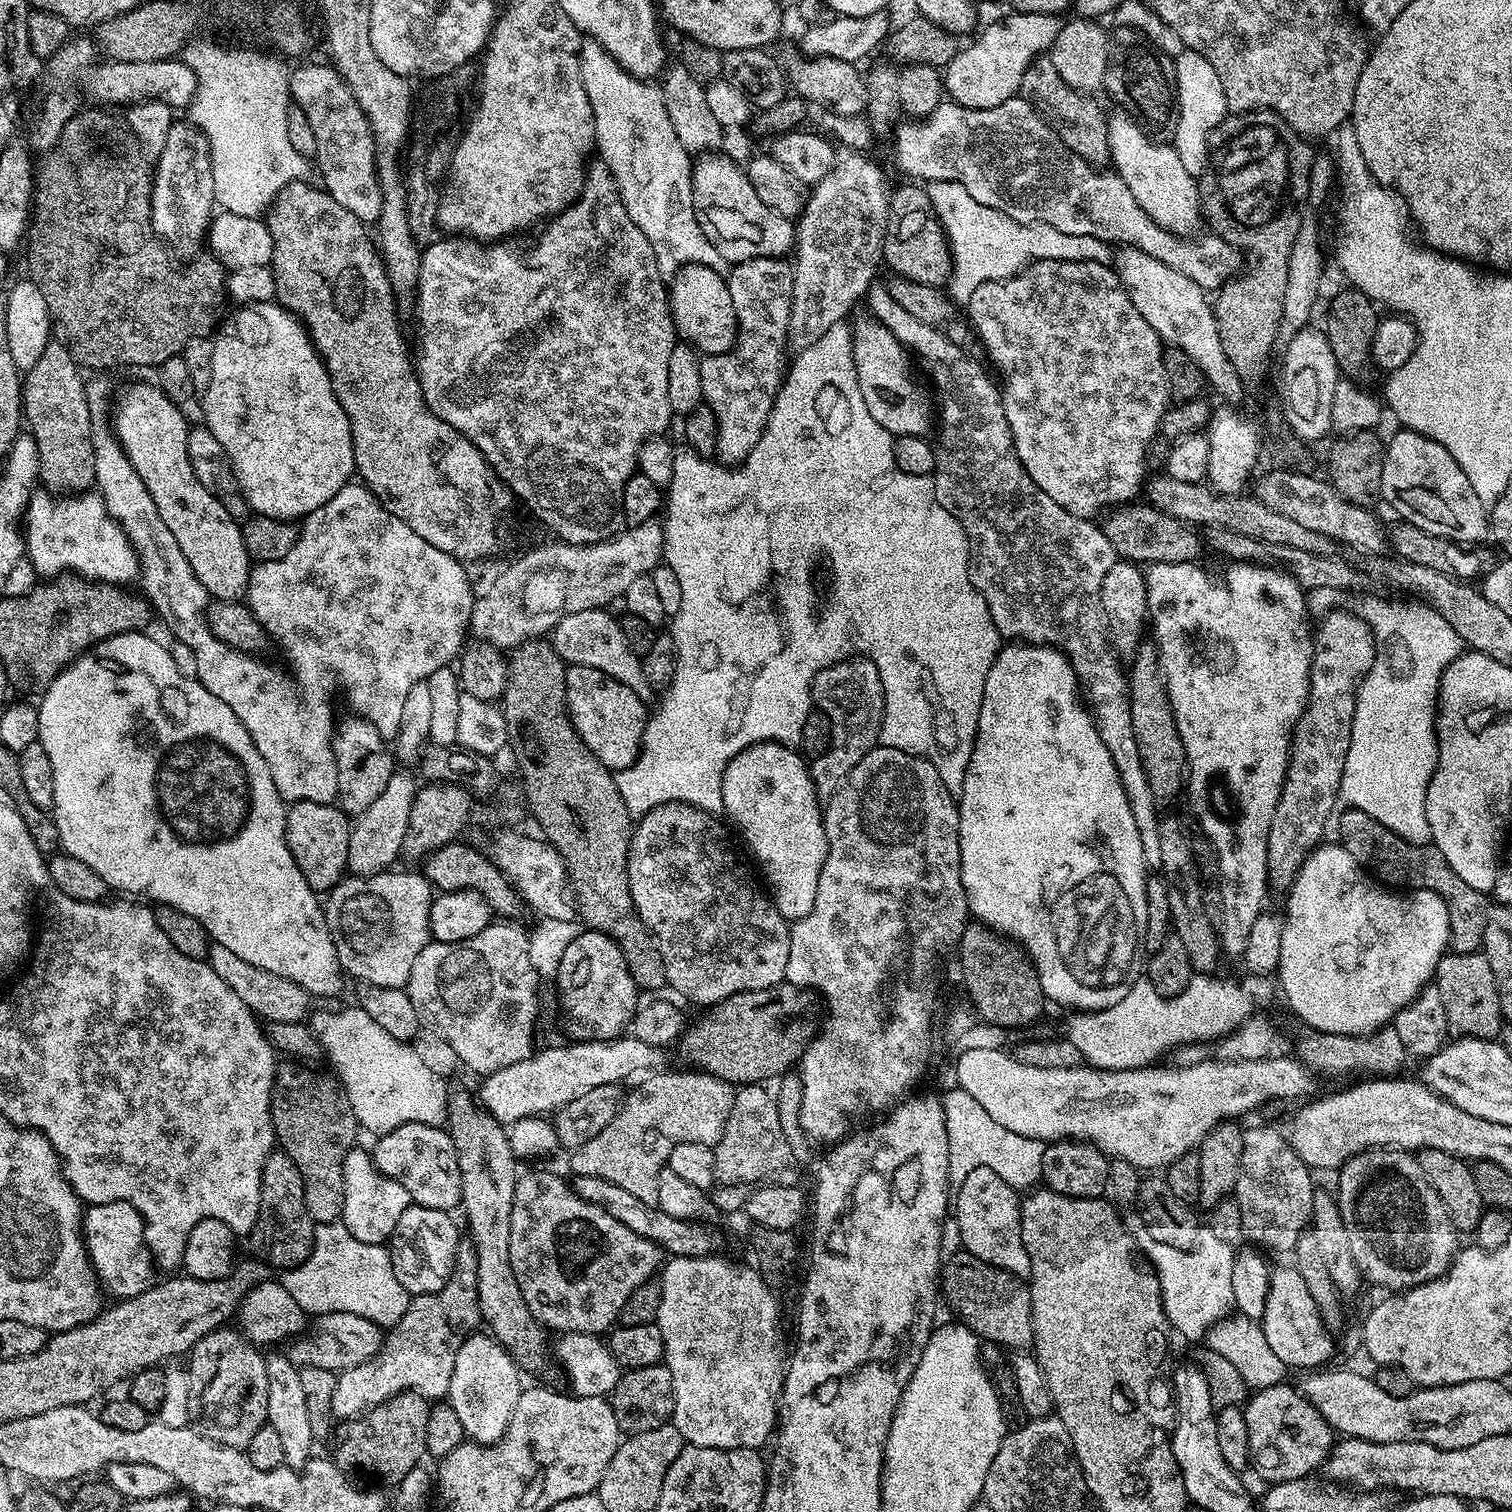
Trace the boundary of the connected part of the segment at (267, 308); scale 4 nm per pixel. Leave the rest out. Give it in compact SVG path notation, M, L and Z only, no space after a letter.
M279 302L245 304L235 310L237 312L233 316L231 313L219 325L220 337L215 337L214 340L214 362L210 374L210 386L202 394L202 400L204 400L202 420L212 431L214 438L218 438L218 442L222 442L222 446L232 463L232 475L235 483L238 488L240 484L240 492L244 495L245 502L252 507L251 511L275 520L296 522L314 510L318 510L318 506L330 502L330 498L334 498L334 494L338 494L338 490L342 490L342 486L353 479L356 463L354 462L350 422L346 418L346 410L342 410L342 406L334 394L330 374L326 370L323 360L320 359L320 353L312 345L312 338L308 334L308 329L304 327L303 322L295 314L285 310Z

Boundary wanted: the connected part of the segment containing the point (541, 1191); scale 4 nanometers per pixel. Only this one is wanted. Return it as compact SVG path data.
M521 1171L517 1175L514 1186L514 1202L510 1210L510 1266L514 1270L514 1278L518 1278L522 1298L526 1298L526 1306L530 1306L530 1312L534 1314L534 1318L540 1320L545 1329L551 1330L553 1333L556 1331L556 1334L566 1332L607 1333L619 1321L620 1311L623 1304L626 1303L626 1298L630 1298L630 1294L634 1294L634 1290L638 1290L638 1286L642 1286L647 1280L653 1279L657 1275L662 1264L660 1256L662 1257L662 1249L657 1244L642 1238L642 1234L636 1234L634 1230L630 1230L630 1226L622 1226L622 1222L618 1222L618 1218L611 1216L600 1205L583 1200L576 1193L575 1187L569 1181L567 1184L562 1177L555 1176L552 1172Z

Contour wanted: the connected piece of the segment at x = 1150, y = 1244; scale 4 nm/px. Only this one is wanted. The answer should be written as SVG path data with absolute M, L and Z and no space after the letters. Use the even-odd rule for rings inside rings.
M1206 1226L1198 1230L1198 1242L1188 1252L1174 1250L1174 1246L1165 1246L1163 1242L1154 1242L1154 1238L1145 1235L1143 1255L1148 1255L1147 1263L1151 1271L1155 1272L1156 1280L1160 1284L1160 1301L1164 1304L1164 1314L1168 1317L1168 1323L1173 1329L1176 1328L1188 1340L1203 1341L1213 1325L1219 1323L1233 1311L1233 1267L1236 1252L1233 1245L1222 1242Z

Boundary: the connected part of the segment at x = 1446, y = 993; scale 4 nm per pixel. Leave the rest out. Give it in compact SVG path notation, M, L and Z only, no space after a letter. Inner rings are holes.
M1483 951L1461 956L1445 954L1436 967L1434 983L1442 994L1448 1030L1453 1037L1470 1040L1494 1040L1499 1037L1502 1017L1498 990L1494 982L1494 970L1490 970L1490 962L1486 962Z

